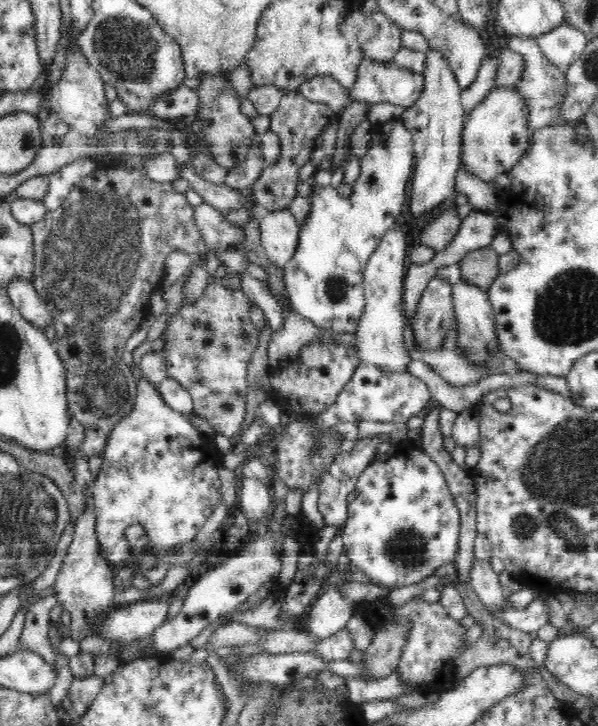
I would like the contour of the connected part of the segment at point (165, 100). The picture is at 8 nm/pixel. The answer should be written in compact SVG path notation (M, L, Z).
M183 85L177 90L165 93L162 97L157 97L148 110L148 114L172 124L172 120L176 118L184 118L192 114L196 116L199 107L200 98L197 92Z

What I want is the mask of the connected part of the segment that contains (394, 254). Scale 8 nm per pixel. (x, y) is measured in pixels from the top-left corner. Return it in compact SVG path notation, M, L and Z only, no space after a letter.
M392 228L382 238L380 245L371 254L366 266L363 270L363 287L365 292L366 304L358 330L354 332L356 337L356 344L354 344L354 351L360 357L360 364L373 364L379 370L388 372L407 372L407 366L412 362L409 357L407 348L405 347L405 332L409 326L404 314L404 278L406 276L406 236L404 232L398 228Z

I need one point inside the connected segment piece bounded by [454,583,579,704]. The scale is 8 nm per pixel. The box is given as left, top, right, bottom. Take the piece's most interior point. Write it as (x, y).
(499, 644)

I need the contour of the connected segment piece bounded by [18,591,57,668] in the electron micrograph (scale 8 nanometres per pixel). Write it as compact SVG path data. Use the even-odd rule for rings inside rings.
M52 591L39 597L25 613L25 622L18 643L21 650L30 650L38 653L46 663L54 666L56 655L48 638L49 613L57 604L57 597Z

